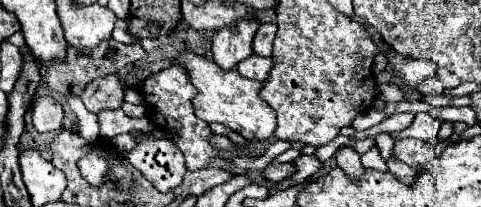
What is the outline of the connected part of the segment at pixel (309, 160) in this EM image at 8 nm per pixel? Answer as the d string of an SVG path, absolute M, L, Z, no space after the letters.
M302 155L294 163L296 163L298 171L290 179L286 179L284 183L276 183L276 189L286 189L286 187L292 187L292 185L298 185L298 183L306 181L308 177L316 175L324 167L324 163L316 155Z

